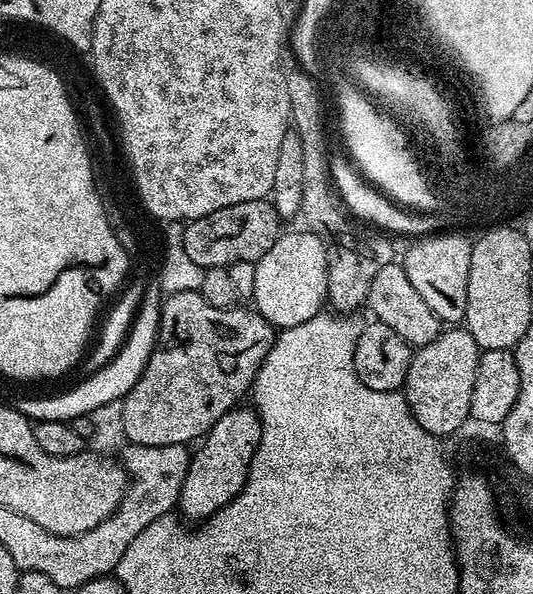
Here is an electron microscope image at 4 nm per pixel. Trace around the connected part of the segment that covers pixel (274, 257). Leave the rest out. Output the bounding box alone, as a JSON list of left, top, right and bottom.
[254,228,327,329]

